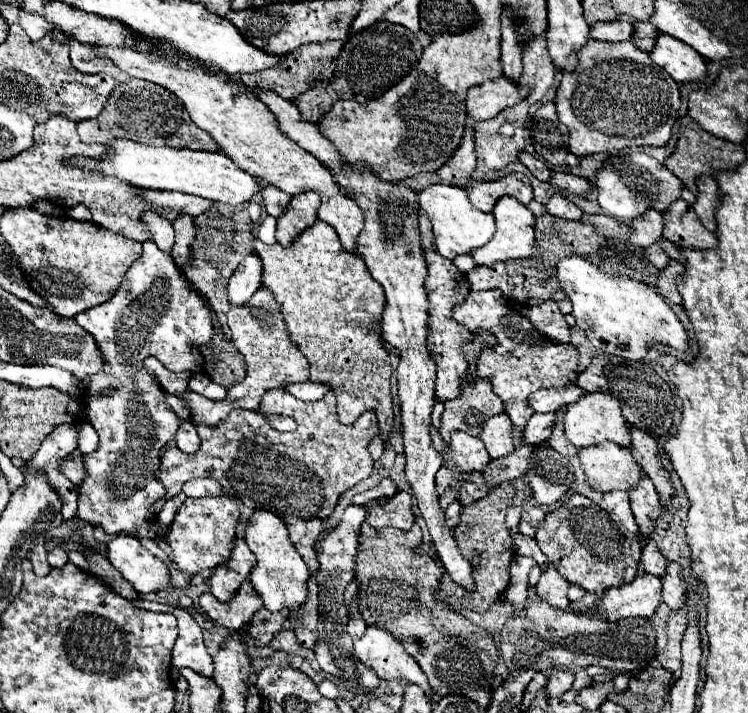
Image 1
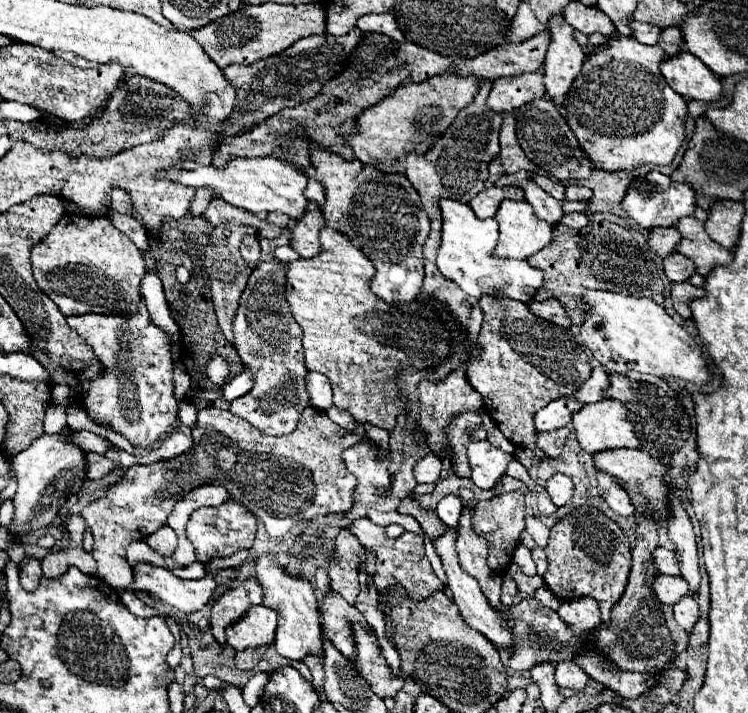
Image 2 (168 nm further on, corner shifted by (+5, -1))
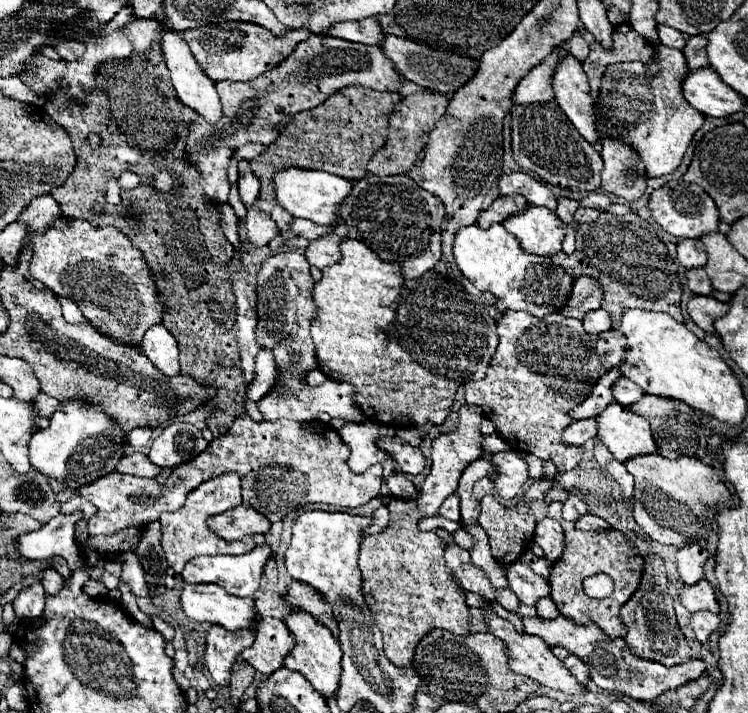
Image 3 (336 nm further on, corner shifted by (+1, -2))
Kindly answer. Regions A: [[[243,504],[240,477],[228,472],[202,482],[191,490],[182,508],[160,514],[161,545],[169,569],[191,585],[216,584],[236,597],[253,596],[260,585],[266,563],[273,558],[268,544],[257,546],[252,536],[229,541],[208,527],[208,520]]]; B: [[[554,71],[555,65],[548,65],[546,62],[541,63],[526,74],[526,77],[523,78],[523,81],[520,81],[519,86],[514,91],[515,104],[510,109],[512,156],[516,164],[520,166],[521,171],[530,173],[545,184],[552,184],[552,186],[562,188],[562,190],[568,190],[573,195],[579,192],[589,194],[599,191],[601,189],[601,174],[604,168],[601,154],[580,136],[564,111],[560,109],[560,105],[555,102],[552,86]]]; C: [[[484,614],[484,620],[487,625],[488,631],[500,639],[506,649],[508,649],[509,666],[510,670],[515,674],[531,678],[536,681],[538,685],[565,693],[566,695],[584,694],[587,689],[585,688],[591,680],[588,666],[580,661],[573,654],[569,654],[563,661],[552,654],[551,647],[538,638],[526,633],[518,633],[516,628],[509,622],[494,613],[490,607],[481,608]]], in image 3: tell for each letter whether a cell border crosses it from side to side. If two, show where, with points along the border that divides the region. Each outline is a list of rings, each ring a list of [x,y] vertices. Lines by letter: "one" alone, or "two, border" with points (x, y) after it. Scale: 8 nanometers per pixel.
A: two, border (256, 546), (238, 555), (198, 555), (184, 566), (181, 573)
B: two, border (554, 100), (534, 102), (515, 104)
C: two, border (563, 661), (562, 663), (570, 673), (585, 686)

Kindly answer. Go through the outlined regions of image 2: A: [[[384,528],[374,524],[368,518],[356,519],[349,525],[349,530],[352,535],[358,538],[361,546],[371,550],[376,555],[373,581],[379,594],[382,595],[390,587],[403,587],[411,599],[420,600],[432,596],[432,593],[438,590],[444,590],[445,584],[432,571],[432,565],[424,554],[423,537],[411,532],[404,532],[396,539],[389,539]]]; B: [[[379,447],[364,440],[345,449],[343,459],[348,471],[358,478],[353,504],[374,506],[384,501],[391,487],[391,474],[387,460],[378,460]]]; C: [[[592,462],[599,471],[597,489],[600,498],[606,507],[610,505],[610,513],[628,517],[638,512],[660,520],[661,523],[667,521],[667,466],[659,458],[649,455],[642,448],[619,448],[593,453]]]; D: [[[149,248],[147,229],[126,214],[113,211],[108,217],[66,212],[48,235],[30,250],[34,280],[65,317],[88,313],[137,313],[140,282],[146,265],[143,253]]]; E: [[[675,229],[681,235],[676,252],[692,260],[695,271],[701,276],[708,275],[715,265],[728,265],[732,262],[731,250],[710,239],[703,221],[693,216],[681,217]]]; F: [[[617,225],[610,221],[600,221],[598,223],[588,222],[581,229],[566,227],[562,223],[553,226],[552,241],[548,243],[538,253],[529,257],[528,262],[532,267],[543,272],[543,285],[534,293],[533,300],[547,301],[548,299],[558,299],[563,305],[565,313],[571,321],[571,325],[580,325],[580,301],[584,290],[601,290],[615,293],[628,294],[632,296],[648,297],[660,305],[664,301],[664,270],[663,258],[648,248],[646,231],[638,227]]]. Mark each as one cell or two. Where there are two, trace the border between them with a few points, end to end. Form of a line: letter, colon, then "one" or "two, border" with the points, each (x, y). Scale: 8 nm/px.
A: one
B: one
C: two, border (599, 471), (605, 471), (619, 482), (636, 511)
D: two, border (108, 217), (125, 235), (142, 254)
E: one
F: one

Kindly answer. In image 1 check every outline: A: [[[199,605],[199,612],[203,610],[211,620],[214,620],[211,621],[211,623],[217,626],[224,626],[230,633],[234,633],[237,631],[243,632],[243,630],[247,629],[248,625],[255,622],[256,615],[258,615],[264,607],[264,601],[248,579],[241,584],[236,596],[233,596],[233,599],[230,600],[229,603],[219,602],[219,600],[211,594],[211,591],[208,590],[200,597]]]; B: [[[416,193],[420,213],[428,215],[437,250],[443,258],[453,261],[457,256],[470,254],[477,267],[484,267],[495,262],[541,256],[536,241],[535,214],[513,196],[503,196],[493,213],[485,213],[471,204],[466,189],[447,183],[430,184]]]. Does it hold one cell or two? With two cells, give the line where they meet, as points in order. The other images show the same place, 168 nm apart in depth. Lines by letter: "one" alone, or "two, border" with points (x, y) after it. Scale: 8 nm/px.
A: one
B: two, border (492, 213), (495, 221), (492, 237), (485, 245), (469, 253)

